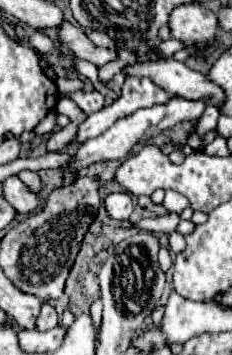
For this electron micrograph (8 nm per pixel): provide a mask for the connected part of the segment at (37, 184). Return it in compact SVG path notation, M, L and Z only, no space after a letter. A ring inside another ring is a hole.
M19 171L17 177L19 177L19 179L21 179L33 193L39 193L41 187L43 187L43 181L41 181L39 175L33 173L33 171Z

